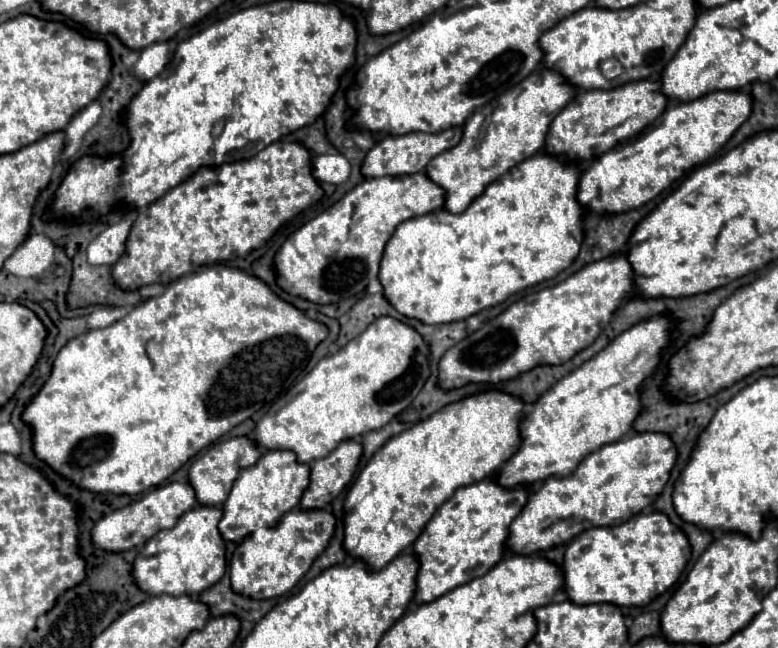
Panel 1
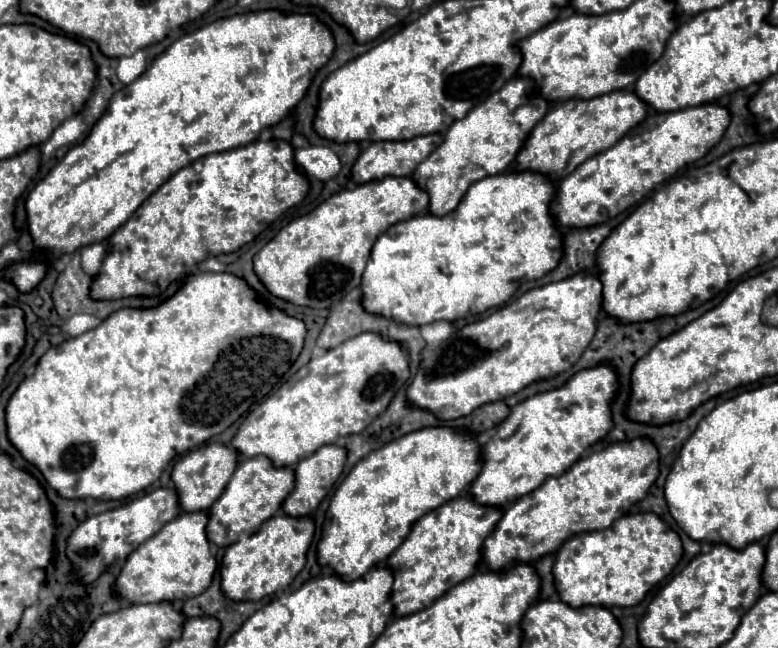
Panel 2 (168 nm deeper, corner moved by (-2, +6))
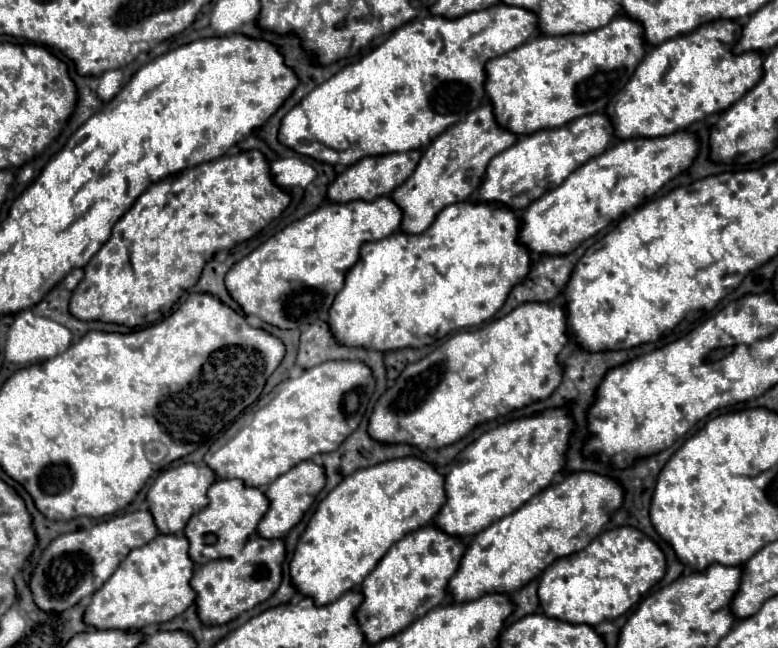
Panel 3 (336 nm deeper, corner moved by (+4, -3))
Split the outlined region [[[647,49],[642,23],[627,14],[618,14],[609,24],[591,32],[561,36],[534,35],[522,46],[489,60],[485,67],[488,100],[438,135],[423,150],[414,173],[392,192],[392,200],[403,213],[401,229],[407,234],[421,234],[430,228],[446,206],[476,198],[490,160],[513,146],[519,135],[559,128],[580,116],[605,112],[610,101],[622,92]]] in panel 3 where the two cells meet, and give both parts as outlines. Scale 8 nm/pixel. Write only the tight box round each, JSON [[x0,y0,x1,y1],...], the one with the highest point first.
[[487,14,647,135],[391,100,519,234]]

